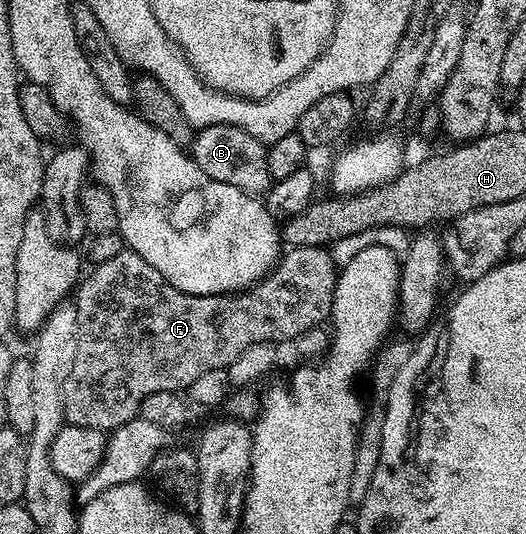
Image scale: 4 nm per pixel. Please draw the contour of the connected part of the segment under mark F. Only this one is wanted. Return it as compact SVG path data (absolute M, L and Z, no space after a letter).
M289 247L277 261L277 266L269 272L265 278L245 288L244 291L230 293L227 295L192 295L183 293L175 289L161 276L139 253L123 249L115 253L107 261L96 264L92 268L94 271L84 276L78 282L75 288L75 306L77 308L77 324L79 325L79 349L75 353L75 366L71 368L71 377L67 377L67 385L61 387L61 396L63 397L63 413L65 422L71 427L90 427L96 431L111 433L119 425L127 421L138 418L141 414L141 402L147 393L159 393L160 391L184 392L191 385L191 381L196 381L203 373L208 373L210 369L228 369L231 361L247 349L247 345L259 345L260 343L283 344L291 339L298 339L305 331L312 327L322 326L330 318L333 309L333 290L337 284L339 274L338 268L333 262L332 254L323 247Z

